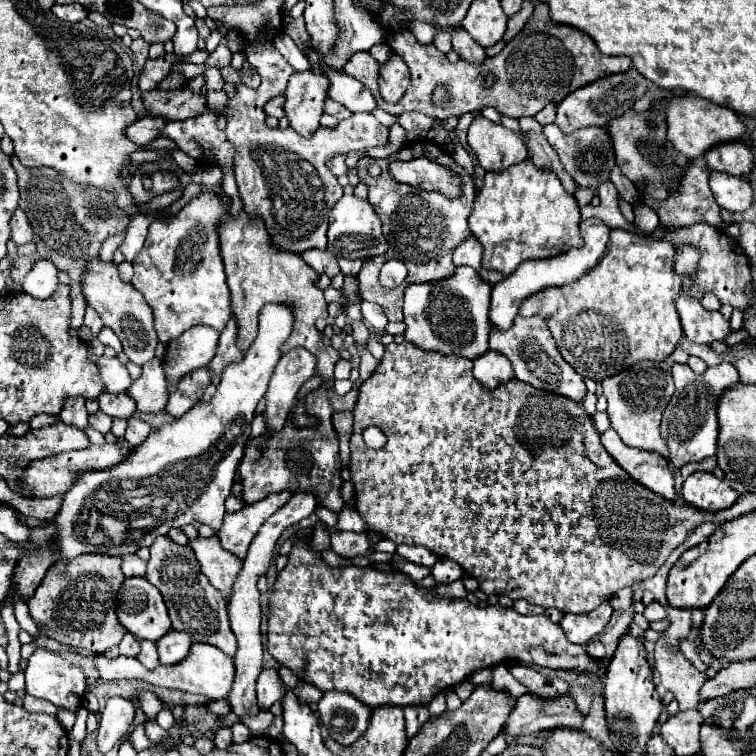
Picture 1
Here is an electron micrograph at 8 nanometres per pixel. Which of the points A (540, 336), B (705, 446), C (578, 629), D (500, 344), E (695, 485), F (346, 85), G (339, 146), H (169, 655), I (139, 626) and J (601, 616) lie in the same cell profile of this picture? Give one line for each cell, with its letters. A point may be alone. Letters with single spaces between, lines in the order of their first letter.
A D
B
C J
E
F
G
H
I

